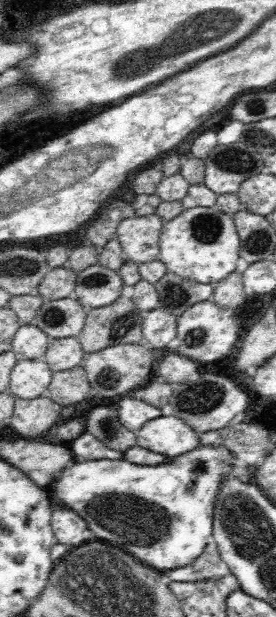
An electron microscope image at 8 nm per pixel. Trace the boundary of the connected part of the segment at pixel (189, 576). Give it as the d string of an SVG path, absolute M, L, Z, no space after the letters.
M215 542L209 543L204 553L188 567L166 571L166 580L195 582L205 579L224 577L230 573L230 568L224 563Z

